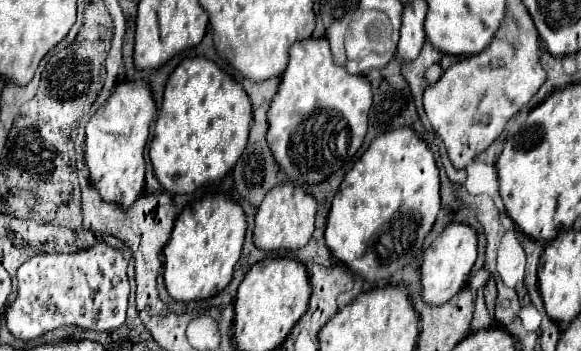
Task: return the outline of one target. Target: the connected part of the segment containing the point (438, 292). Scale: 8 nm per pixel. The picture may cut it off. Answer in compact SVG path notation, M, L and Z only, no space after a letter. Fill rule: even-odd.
M452 222L444 228L444 232L424 250L422 256L422 296L428 304L444 304L448 302L462 286L468 282L468 274L476 262L476 230L470 224Z

